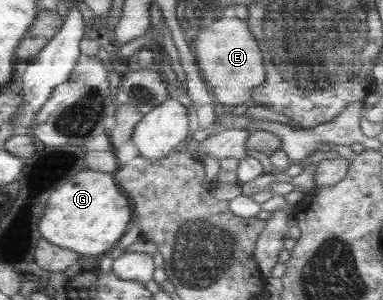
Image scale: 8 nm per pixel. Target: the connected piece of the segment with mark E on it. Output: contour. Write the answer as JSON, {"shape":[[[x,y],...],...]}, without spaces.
{"shape":[[[237,17],[209,21],[200,27],[195,41],[198,70],[212,96],[224,105],[238,106],[249,99],[251,89],[262,85],[266,69],[259,53],[259,43],[253,39],[246,21]]]}

